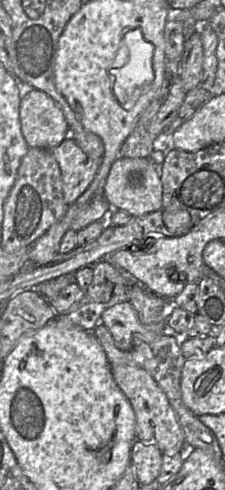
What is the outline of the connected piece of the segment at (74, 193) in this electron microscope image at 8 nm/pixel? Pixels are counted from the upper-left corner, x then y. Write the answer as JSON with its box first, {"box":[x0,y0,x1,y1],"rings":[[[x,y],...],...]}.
{"box":[51,136,101,205],"rings":[[[69,136],[60,145],[51,149],[51,152],[61,170],[64,201],[71,205],[95,178],[101,159],[89,157]]]}

